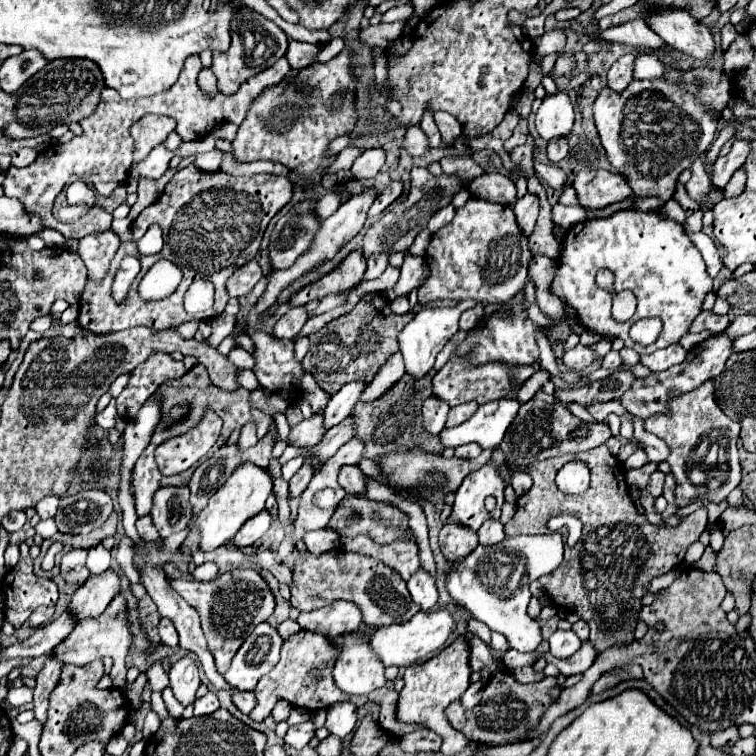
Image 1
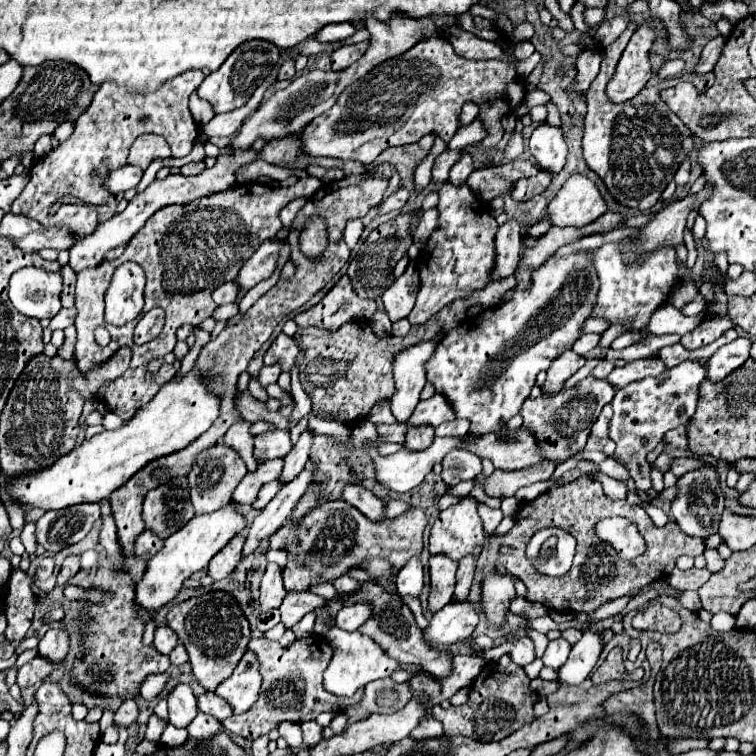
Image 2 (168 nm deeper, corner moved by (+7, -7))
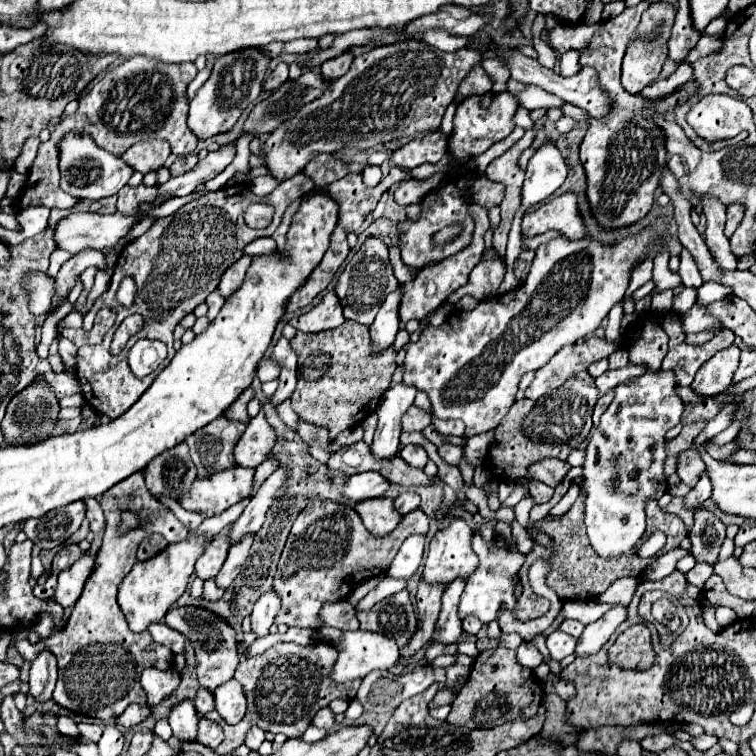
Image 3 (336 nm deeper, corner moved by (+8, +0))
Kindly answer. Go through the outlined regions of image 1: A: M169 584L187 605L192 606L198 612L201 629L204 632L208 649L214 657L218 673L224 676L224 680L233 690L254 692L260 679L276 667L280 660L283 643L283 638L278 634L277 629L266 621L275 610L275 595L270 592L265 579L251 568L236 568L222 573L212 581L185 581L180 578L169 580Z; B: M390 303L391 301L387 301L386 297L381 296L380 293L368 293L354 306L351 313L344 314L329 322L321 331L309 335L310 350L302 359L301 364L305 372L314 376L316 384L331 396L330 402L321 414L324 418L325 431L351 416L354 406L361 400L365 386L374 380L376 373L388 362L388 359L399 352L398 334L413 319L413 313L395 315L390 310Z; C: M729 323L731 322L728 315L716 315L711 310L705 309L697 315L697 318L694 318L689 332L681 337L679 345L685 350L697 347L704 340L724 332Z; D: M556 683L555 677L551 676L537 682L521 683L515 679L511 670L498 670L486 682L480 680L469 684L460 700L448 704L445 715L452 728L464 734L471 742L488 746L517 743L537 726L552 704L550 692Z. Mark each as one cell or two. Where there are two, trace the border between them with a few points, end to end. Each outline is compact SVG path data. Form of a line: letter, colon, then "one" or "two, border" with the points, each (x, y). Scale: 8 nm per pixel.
A: two, border (266, 622), (260, 622), (245, 638), (231, 658), (230, 664), (223, 674)
B: two, border (365, 385), (360, 379), (346, 382), (330, 395)
C: two, border (689, 332), (709, 330), (716, 333)
D: two, border (485, 682), (480, 699), (472, 708), (466, 708), (459, 700)

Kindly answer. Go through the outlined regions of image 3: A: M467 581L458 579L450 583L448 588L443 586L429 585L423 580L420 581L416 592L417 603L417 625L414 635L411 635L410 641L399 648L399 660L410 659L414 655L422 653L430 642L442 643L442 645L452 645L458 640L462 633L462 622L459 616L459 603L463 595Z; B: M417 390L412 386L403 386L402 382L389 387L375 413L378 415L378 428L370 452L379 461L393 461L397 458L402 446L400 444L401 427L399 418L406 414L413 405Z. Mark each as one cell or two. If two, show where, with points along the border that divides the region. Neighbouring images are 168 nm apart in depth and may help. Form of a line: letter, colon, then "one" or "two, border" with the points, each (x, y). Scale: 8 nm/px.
A: two, border (445, 588), (441, 594), (440, 607), (431, 634), (431, 641)
B: one

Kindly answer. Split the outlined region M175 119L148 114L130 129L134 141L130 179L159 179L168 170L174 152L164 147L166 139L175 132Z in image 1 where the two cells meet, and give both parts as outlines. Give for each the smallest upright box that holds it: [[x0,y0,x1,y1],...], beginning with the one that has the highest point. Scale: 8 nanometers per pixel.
[[130,114,175,162],[129,144,174,181]]

